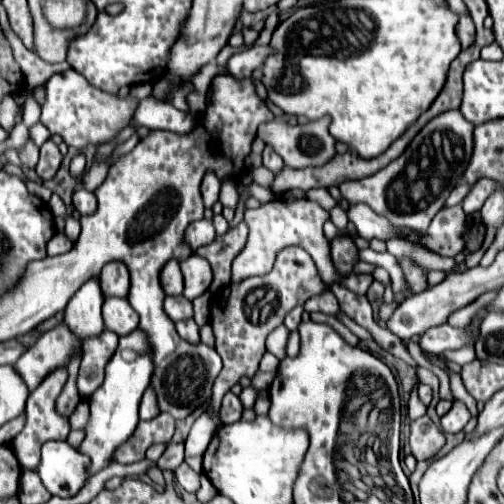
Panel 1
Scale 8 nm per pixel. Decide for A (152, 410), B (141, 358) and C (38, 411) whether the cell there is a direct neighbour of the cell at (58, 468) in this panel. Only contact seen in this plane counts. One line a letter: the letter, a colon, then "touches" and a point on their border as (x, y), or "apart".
A: apart
B: touches (88, 457)
C: touches (43, 445)

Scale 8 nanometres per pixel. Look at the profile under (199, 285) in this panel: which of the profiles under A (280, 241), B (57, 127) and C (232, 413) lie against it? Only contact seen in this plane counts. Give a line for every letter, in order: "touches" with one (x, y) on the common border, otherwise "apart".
A: apart
B: apart
C: apart

